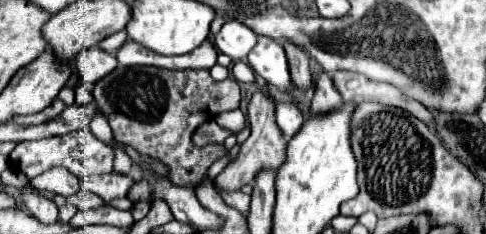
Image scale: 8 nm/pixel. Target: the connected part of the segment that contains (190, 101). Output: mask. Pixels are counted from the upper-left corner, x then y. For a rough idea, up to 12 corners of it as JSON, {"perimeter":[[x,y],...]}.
{"perimeter":[[117,66],[93,86],[117,142],[197,186],[223,144],[195,130],[239,108],[235,78]]}

